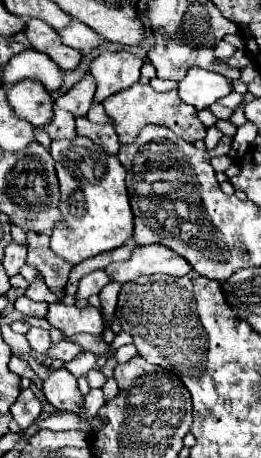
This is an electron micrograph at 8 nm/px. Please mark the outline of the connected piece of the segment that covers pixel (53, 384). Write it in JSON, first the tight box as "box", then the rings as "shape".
{"box":[43,366,83,414],"shape":[[[45,366],[49,376],[43,380],[43,394],[45,398],[61,412],[77,412],[81,414],[81,406],[83,406],[83,394],[77,388],[77,380],[73,378],[73,374],[67,368],[53,368],[53,366]]]}

